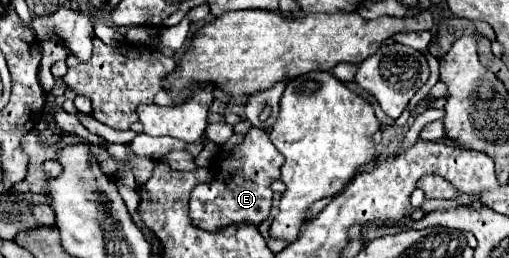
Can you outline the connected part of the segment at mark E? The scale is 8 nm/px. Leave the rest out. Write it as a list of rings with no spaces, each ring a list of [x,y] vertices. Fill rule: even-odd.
[[[252,127],[240,145],[236,145],[232,151],[222,151],[212,159],[210,171],[214,181],[198,185],[190,197],[192,223],[206,231],[216,231],[238,221],[250,221],[254,225],[262,223],[272,207],[274,193],[270,183],[280,177],[282,163],[284,157],[276,151],[266,131]]]

